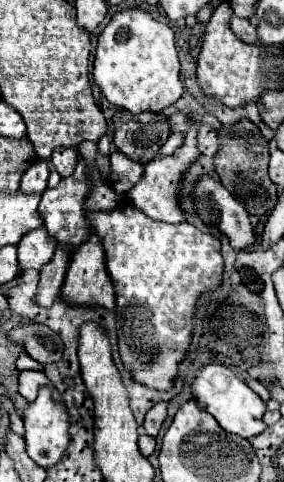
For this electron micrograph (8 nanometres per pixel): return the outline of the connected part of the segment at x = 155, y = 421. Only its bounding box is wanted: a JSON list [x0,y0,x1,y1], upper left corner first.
[144,403,166,437]

